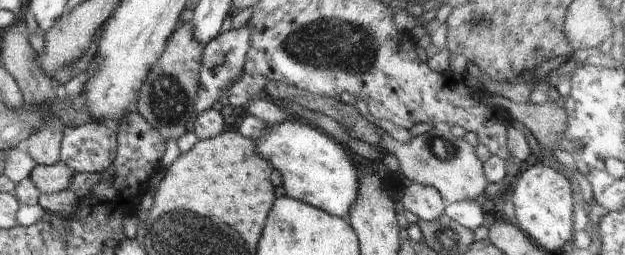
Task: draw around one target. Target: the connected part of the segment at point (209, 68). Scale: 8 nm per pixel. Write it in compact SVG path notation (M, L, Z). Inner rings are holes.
M247 24L240 29L219 33L214 40L205 44L200 65L200 88L194 105L196 114L208 110L222 96L222 92L226 88L229 89L242 76L245 58L250 50L250 36L252 36L251 26Z

